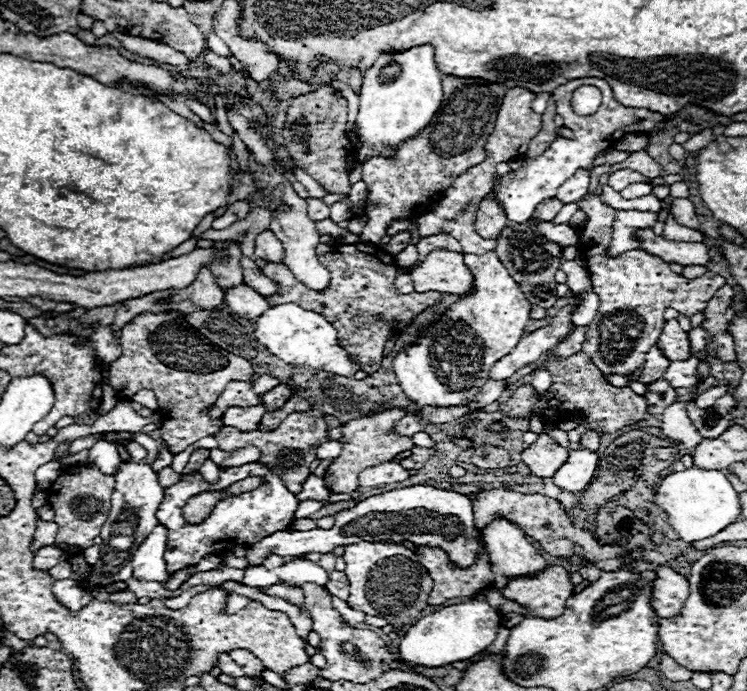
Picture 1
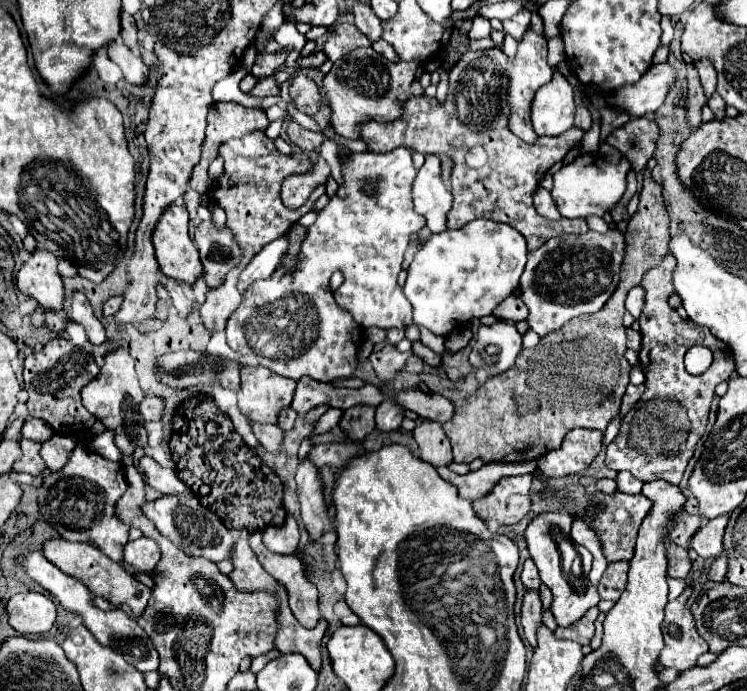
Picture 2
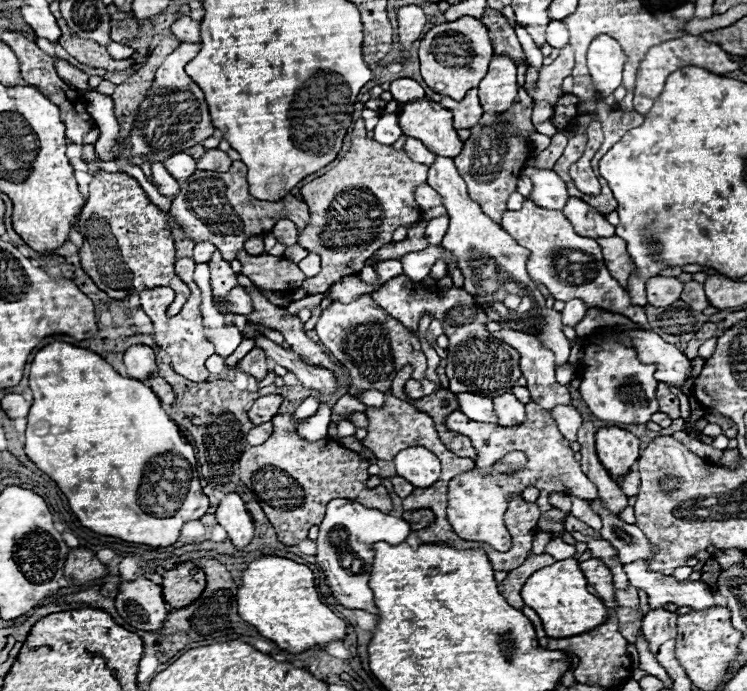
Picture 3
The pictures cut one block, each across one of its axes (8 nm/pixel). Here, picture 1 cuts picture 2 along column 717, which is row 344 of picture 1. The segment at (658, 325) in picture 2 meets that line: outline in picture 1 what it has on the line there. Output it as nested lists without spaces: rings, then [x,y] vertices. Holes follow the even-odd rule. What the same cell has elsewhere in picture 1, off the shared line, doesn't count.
[[[362,242],[340,244],[332,246],[328,252],[318,250],[316,254],[320,264],[330,272],[330,286],[326,290],[322,292],[310,290],[296,279],[282,262],[280,264],[268,262],[262,268],[262,274],[278,284],[278,292],[266,300],[268,304],[284,304],[284,300],[292,300],[302,308],[312,308],[312,312],[320,312],[336,328],[338,344],[344,350],[348,350],[348,356],[352,360],[360,362],[360,368],[366,374],[372,374],[382,368],[382,352],[396,324],[406,328],[420,312],[424,312],[426,308],[434,308],[442,302],[442,294],[438,292],[400,294],[394,286],[398,266],[394,258],[388,252],[384,252],[382,246]]]

